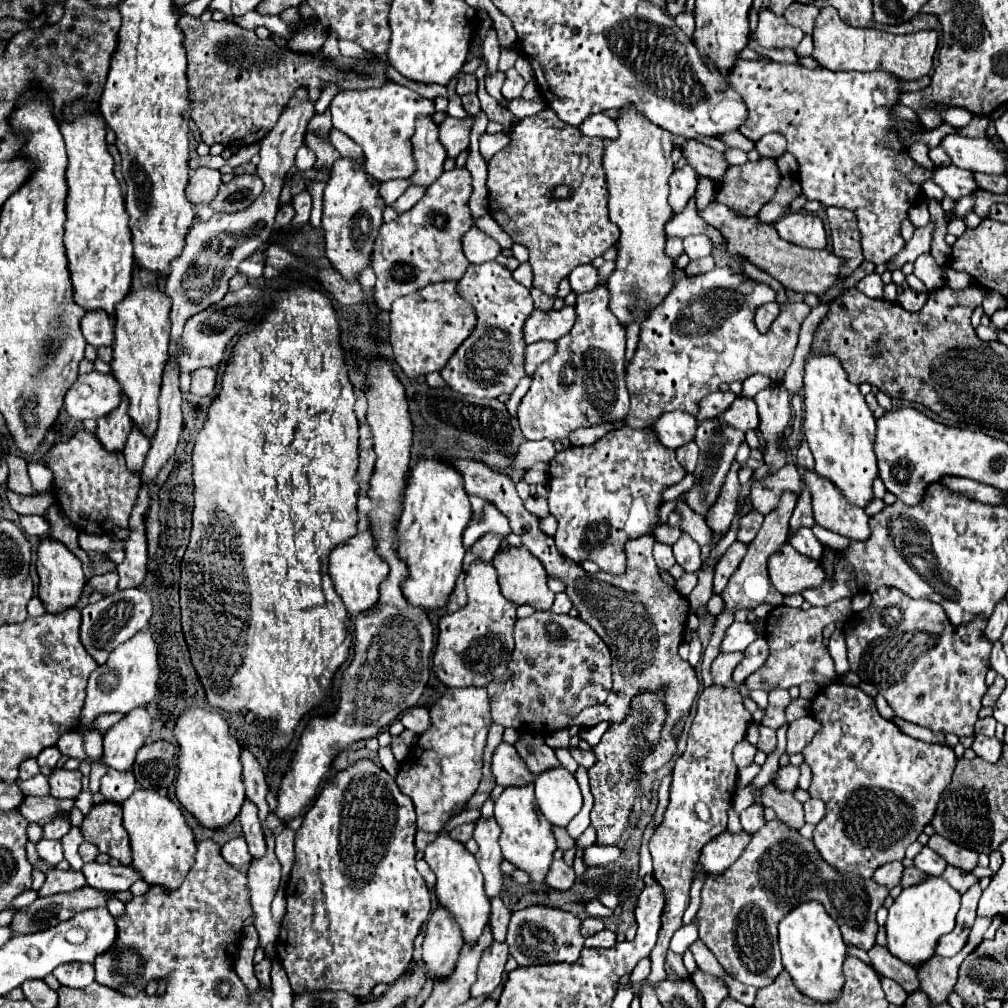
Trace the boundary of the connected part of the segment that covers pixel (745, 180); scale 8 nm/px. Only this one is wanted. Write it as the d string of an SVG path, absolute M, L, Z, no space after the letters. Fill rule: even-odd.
M759 159L757 163L731 165L723 183L717 183L715 201L729 205L735 213L757 215L777 191L781 173L775 159Z

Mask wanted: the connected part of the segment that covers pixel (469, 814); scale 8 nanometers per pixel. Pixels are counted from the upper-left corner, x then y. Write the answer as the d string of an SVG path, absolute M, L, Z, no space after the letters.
M480 808L465 809L459 815L452 817L445 825L443 832L448 833L451 829L464 823L475 822L481 815Z

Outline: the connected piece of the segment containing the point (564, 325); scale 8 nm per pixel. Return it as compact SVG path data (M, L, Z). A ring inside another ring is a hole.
M563 307L559 311L549 311L549 313L535 309L523 325L523 341L527 345L537 341L557 341L559 337L571 331L573 323L575 323L573 307Z

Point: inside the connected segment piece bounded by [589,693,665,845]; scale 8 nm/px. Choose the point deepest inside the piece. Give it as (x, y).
(612, 784)

